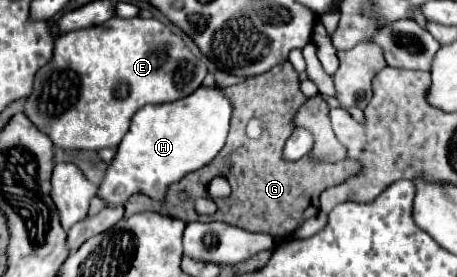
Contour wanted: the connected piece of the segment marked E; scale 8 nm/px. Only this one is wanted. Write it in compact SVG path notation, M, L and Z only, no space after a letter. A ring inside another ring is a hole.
M113 17L109 19L105 25L97 25L97 27L89 27L89 29L79 29L79 31L71 31L71 33L63 33L57 41L55 41L55 49L53 49L53 61L49 67L39 69L39 73L35 75L35 83L33 83L33 95L25 99L25 115L45 133L51 137L51 141L55 143L55 147L61 149L105 149L105 147L115 147L121 143L123 135L129 131L129 123L131 117L149 103L167 103L167 101L177 101L183 99L187 95L191 95L195 89L201 87L203 79L207 75L207 65L191 53L191 49L185 45L185 41L175 35L169 27L163 27L161 21L157 19L143 19L143 17L135 17L135 19L121 19L121 17ZM145 35L153 35L153 41L147 43Z

